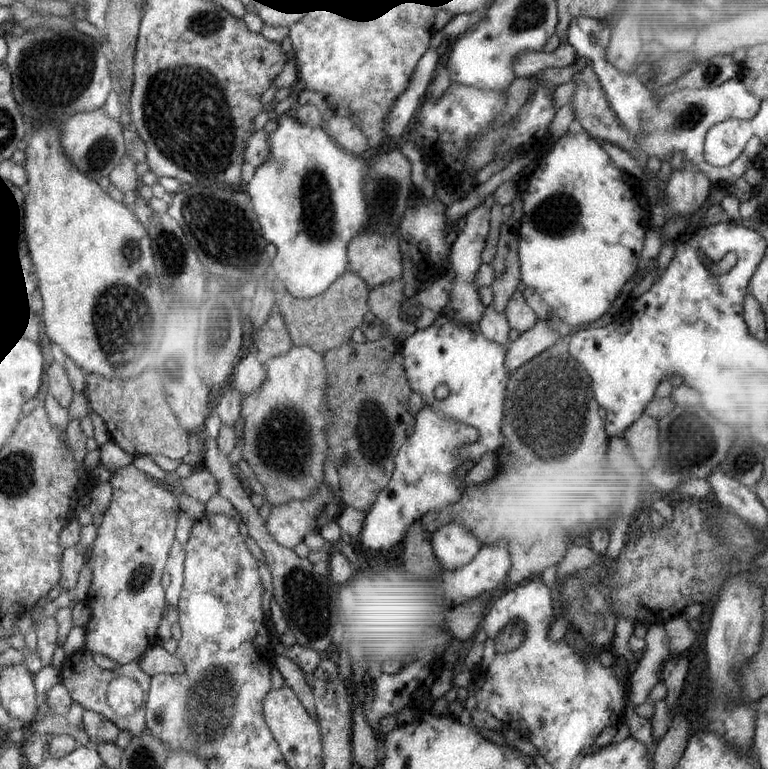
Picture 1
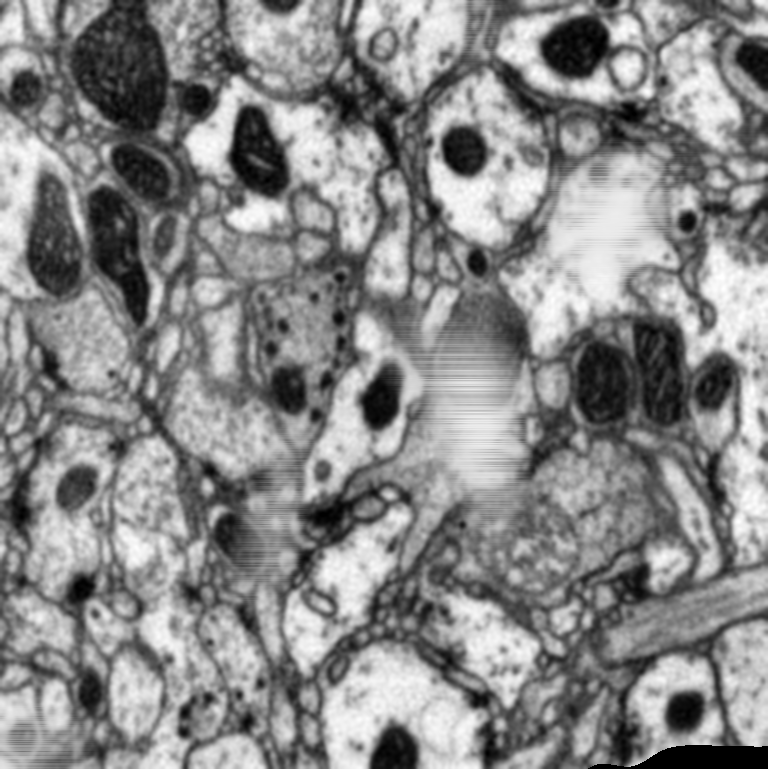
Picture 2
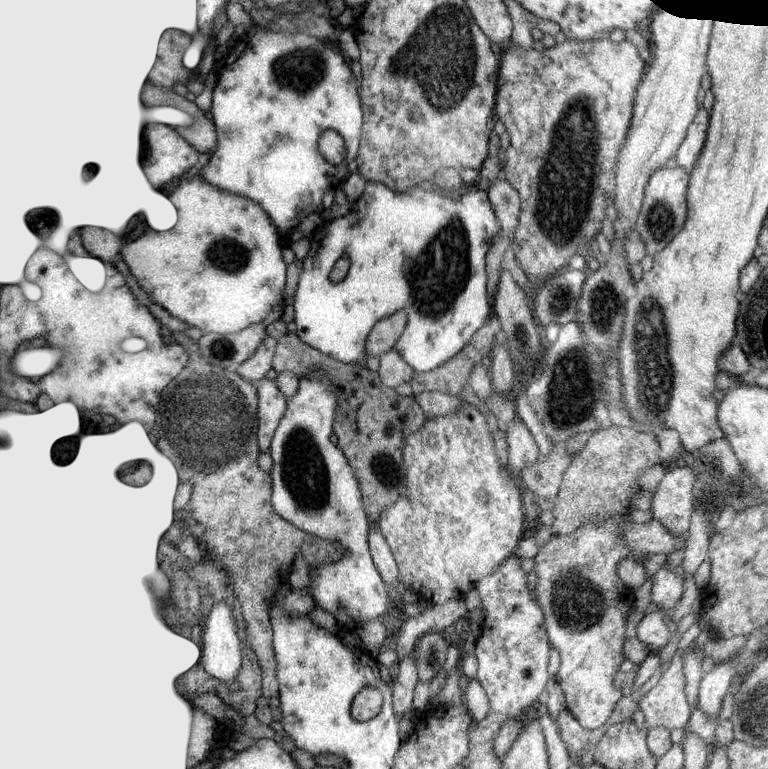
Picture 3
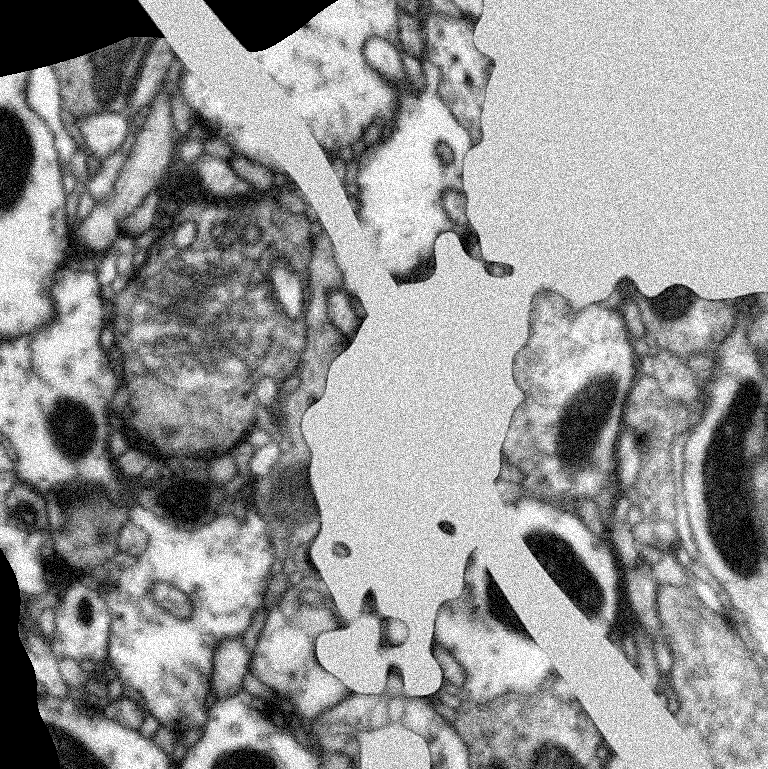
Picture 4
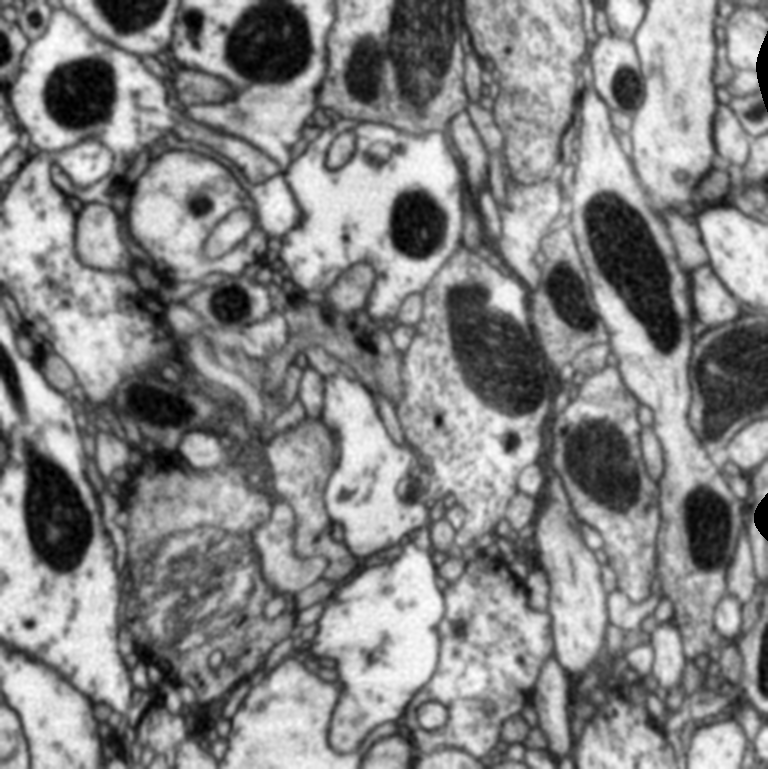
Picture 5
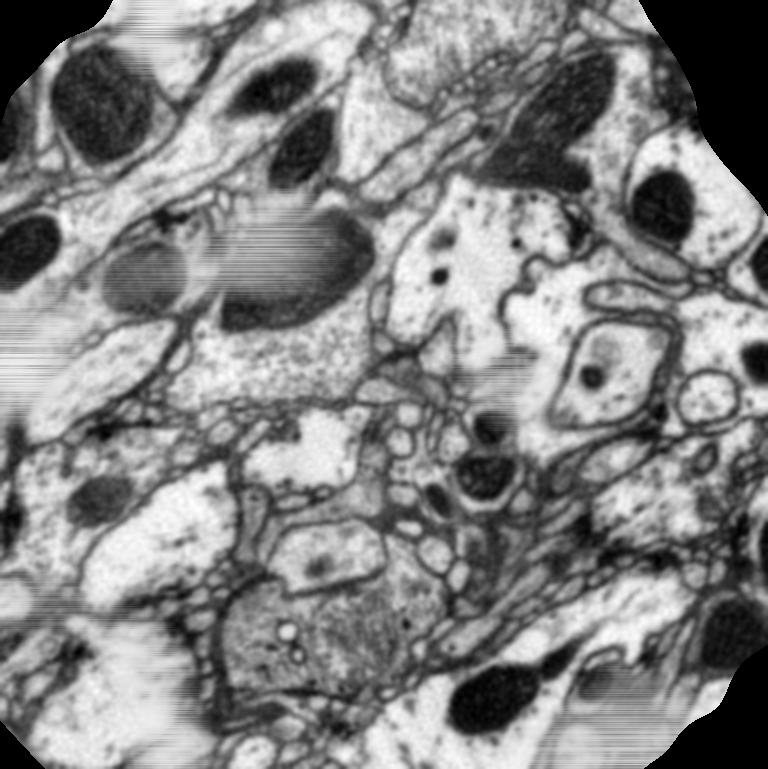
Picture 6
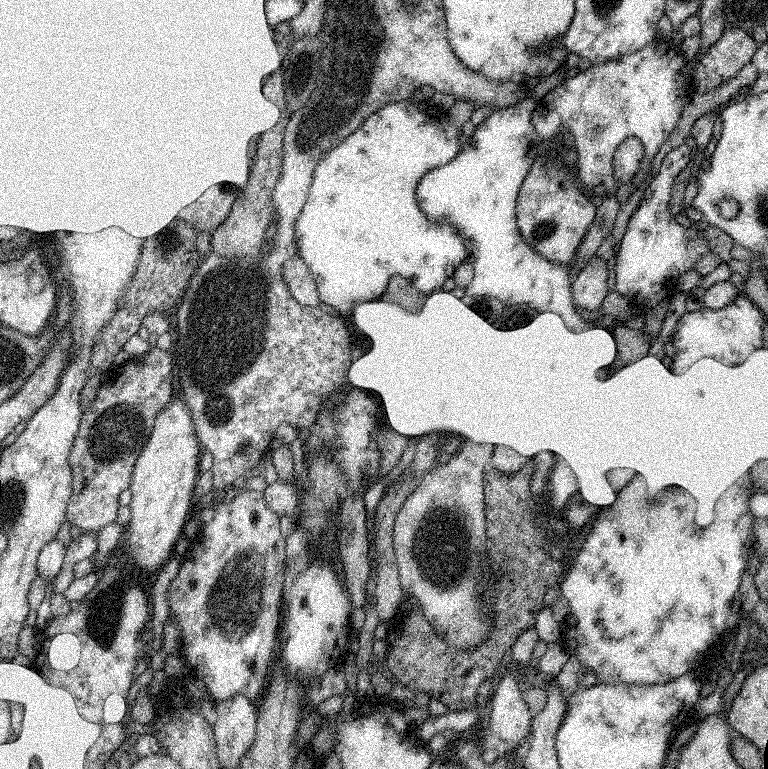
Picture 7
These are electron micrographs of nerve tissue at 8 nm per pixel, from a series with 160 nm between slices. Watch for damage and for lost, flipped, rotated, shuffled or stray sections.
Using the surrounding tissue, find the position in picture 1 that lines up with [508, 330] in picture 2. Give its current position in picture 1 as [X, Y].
[580, 390]

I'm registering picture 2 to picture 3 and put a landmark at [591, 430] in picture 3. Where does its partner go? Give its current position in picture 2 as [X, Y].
[107, 293]

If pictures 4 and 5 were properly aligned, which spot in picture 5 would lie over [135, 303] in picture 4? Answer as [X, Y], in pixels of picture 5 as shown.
[139, 628]

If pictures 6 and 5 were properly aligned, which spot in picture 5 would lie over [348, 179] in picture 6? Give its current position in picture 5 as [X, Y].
[515, 264]

